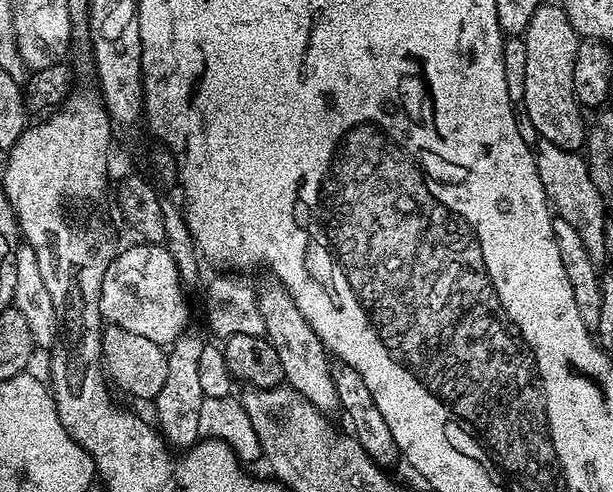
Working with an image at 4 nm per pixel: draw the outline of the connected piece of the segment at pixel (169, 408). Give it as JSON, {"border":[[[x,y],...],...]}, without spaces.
{"border":[[[184,333],[169,347],[166,380],[153,400],[155,423],[166,443],[176,450],[189,450],[200,440],[199,415],[207,396],[203,389],[201,363],[203,361],[203,341],[197,335]]]}

